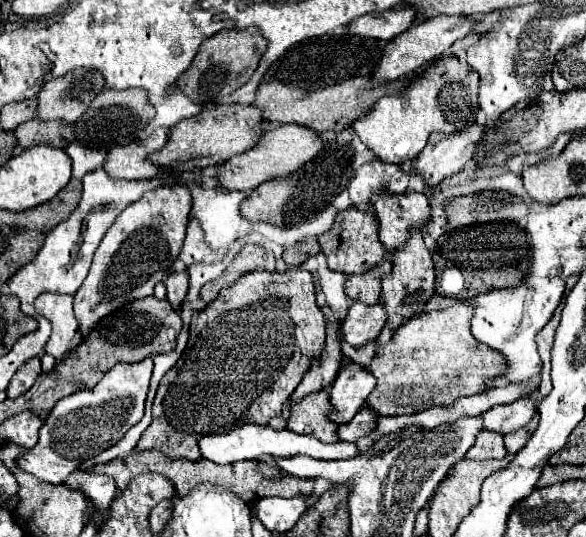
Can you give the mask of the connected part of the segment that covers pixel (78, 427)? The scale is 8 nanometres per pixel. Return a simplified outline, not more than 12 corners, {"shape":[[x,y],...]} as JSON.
{"shape":[[153,359],[63,397],[17,467],[57,485],[143,417]]}

